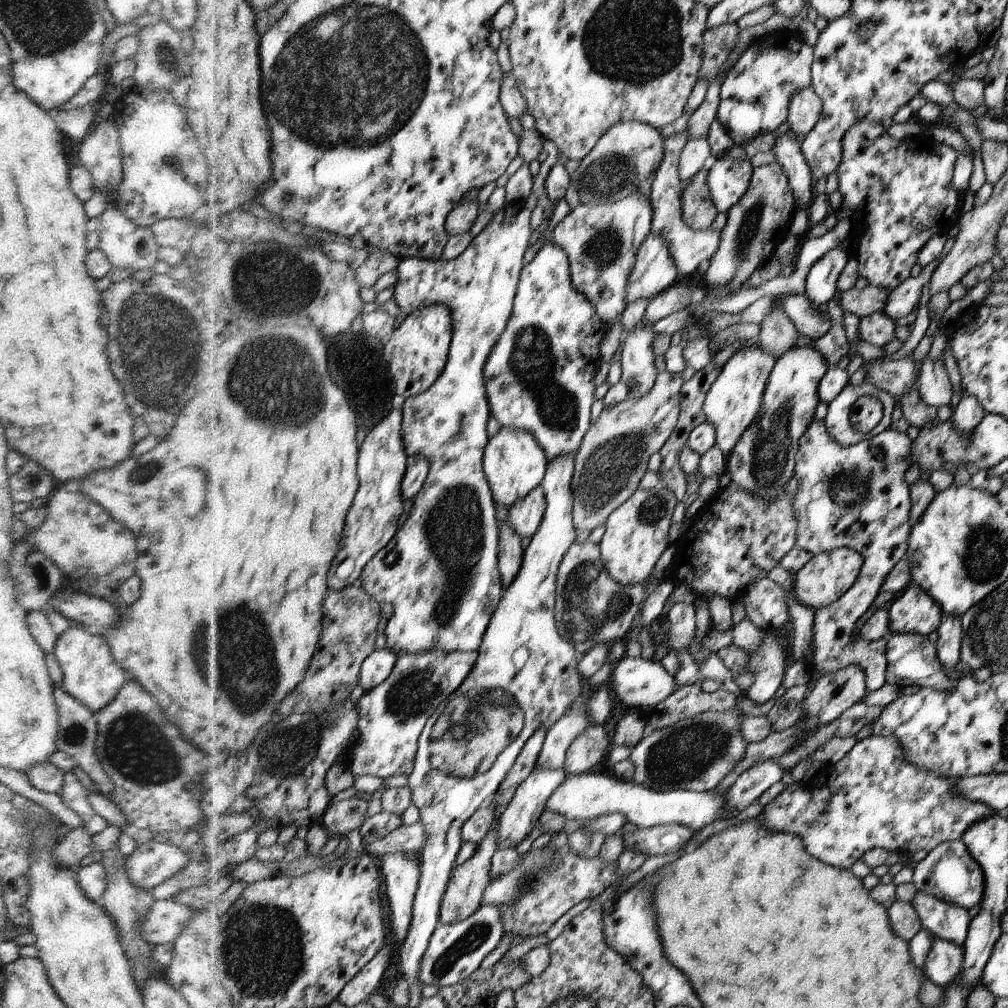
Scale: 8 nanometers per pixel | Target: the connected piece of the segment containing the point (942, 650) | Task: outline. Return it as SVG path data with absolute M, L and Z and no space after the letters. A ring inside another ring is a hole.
M948 616L940 624L938 640L935 645L938 660L946 668L956 669L961 661L961 640L963 635L961 617Z

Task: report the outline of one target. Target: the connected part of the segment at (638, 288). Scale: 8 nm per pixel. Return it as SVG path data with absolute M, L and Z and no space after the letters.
M648 235L639 248L634 270L628 280L627 304L632 304L638 299L651 299L662 291L666 291L679 280L679 272L675 267L674 257L671 256L671 242L661 235Z

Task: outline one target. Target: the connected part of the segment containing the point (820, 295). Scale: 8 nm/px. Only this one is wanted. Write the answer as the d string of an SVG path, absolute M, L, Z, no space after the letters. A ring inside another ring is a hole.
M836 247L810 267L805 278L805 295L816 308L828 304L838 293L837 282L847 262L846 252Z

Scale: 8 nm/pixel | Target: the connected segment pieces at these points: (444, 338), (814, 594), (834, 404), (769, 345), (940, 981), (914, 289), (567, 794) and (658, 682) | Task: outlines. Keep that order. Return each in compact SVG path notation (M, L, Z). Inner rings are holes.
M432 304L408 316L386 341L384 349L397 382L397 394L409 399L434 387L447 370L454 339L454 313L447 305Z
M840 547L813 556L798 573L793 574L793 595L798 603L810 609L823 609L850 590L859 578L863 556L855 549Z
M866 377L859 386L848 383L836 398L827 404L827 415L824 418L824 424L830 432L830 436L835 438L840 446L849 447L860 441L869 441L890 427L892 411L897 402L898 400L891 393L879 389L871 382L868 383ZM862 395L874 396L883 404L882 420L869 433L854 431L849 421L849 410L852 404Z
M774 297L772 310L759 324L758 341L762 349L771 352L777 359L793 347L795 339L800 335L778 298L780 297Z
M936 938L930 955L927 956L923 972L936 985L948 988L964 971L963 962L965 960L966 952L964 948L955 948L950 941Z
M936 261L930 263L927 267L924 267L920 276L917 278L910 277L902 284L899 284L889 295L886 304L883 306L883 311L888 313L888 316L892 317L892 320L898 320L907 314L910 314L916 304L920 300L922 294L922 288L924 284L930 281L932 269Z
M582 773L574 775L572 778L568 777L551 795L547 800L546 809L552 812L564 815L568 820L570 819L594 819L606 814L620 813L625 814L626 818L632 824L635 824L638 829L645 829L648 827L655 827L658 825L665 825L668 823L678 823L689 826L695 831L699 831L704 826L712 823L714 820L722 818L731 818L736 816L735 813L730 815L725 810L727 801L725 794L718 795L710 791L694 792L694 791L655 791L654 789L646 788L645 786L636 784L634 780L628 782L622 777L604 776L604 774L590 774Z
M626 655L615 664L613 673L610 675L615 697L626 704L632 710L646 711L654 708L656 704L662 702L668 695L674 692L676 680L660 665L658 661L653 661L646 655L640 657L629 657Z

